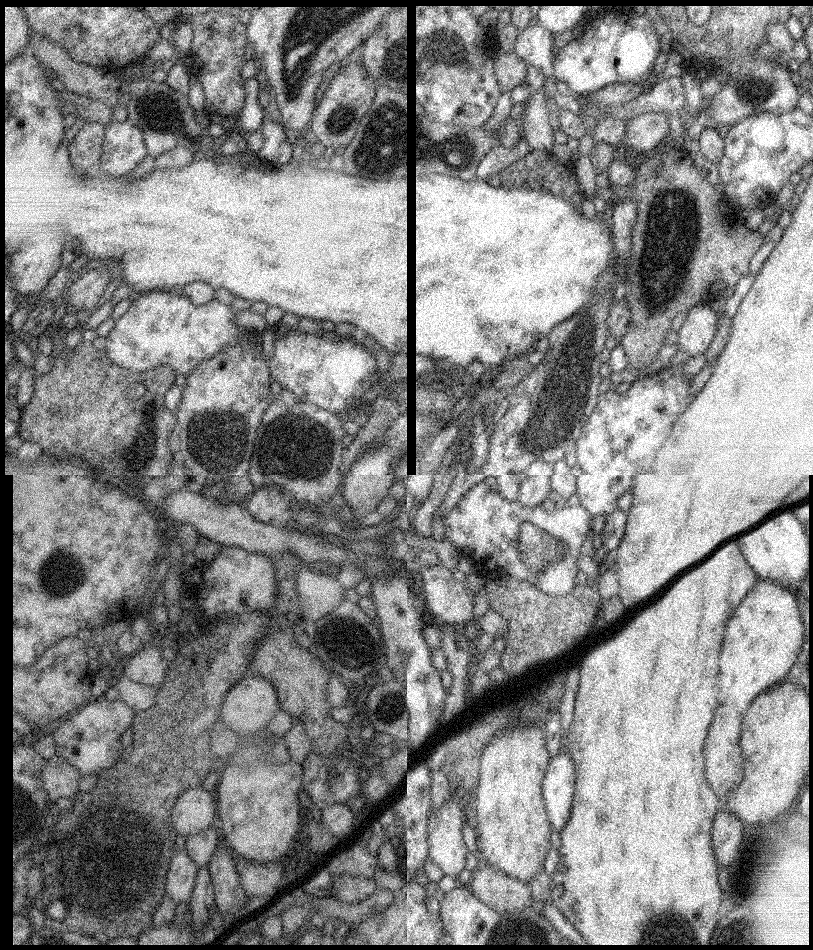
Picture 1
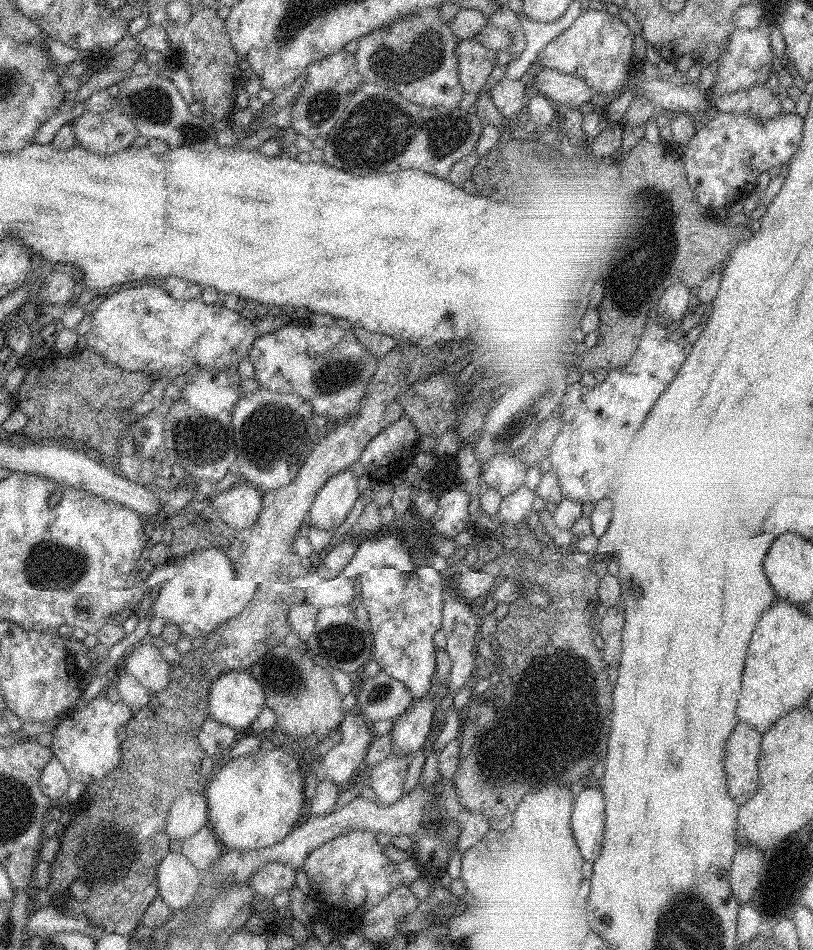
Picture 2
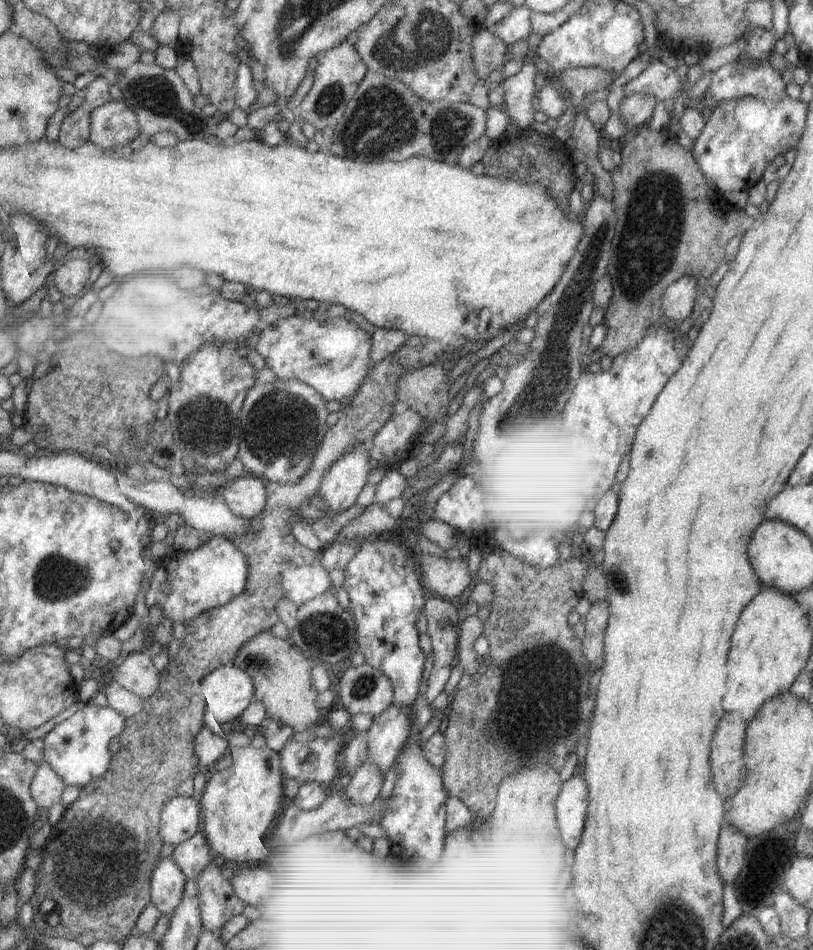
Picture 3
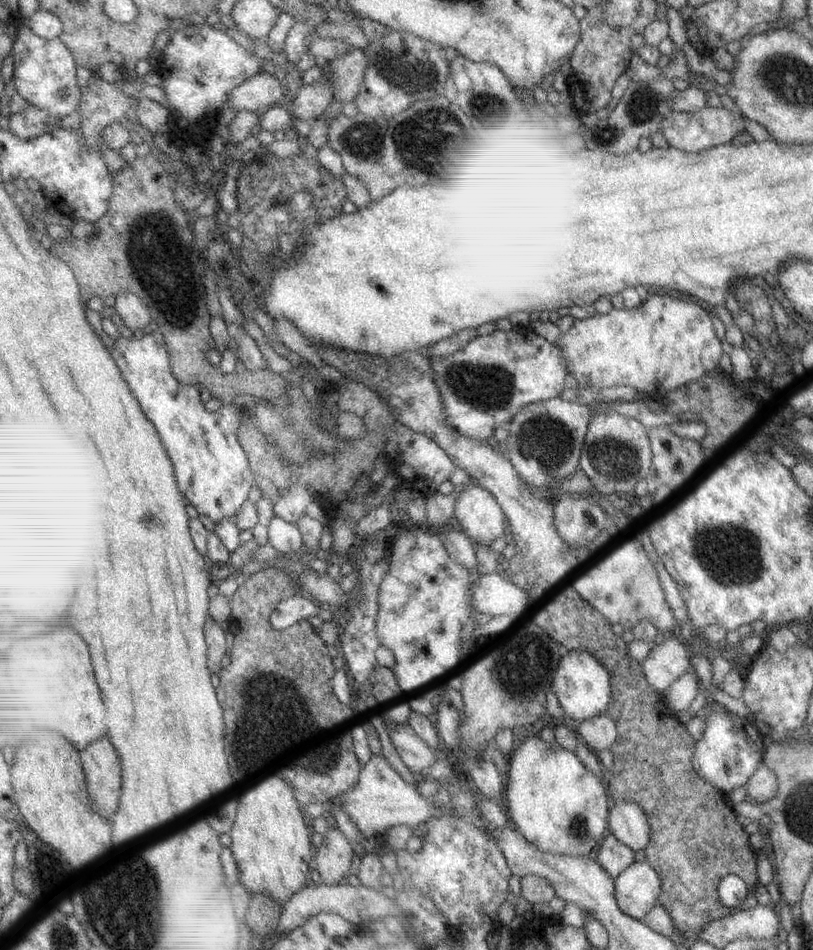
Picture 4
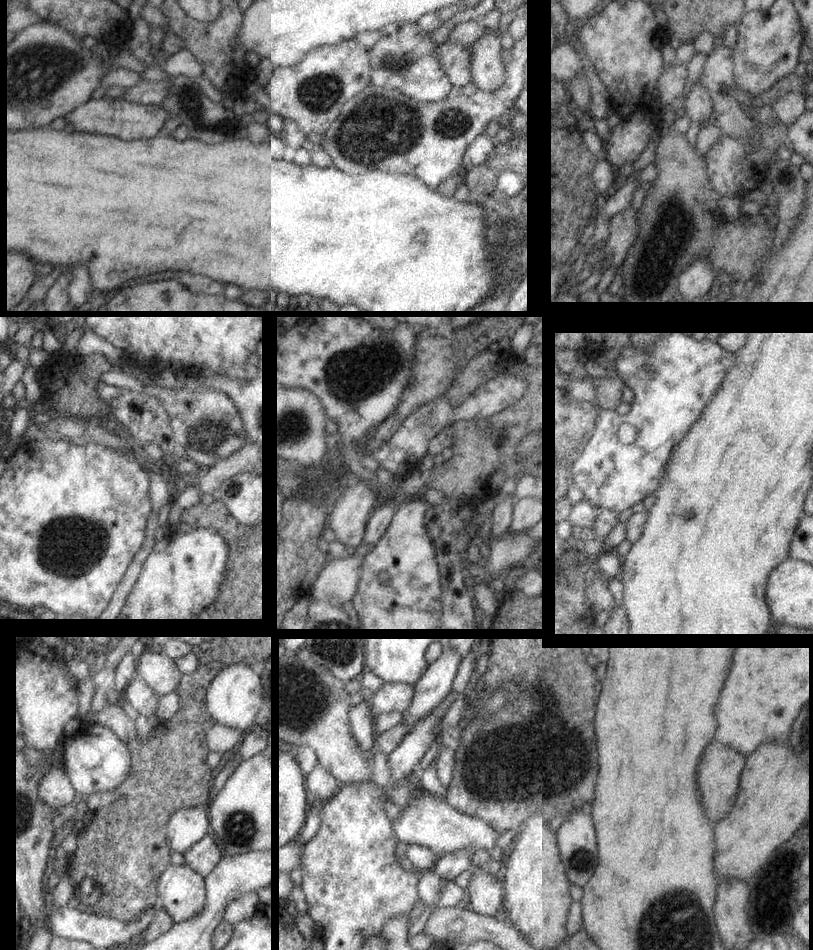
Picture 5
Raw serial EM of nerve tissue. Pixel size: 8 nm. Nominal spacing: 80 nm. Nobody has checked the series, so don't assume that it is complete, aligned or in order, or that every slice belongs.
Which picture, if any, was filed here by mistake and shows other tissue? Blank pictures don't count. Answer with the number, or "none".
none

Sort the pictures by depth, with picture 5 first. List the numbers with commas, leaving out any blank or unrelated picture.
5, 4, 2, 3, 1

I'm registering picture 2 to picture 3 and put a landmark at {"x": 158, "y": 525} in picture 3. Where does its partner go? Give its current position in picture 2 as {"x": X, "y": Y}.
{"x": 150, "y": 535}

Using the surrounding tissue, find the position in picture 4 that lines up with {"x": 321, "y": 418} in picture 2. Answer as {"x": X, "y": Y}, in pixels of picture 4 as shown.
{"x": 498, "y": 424}

